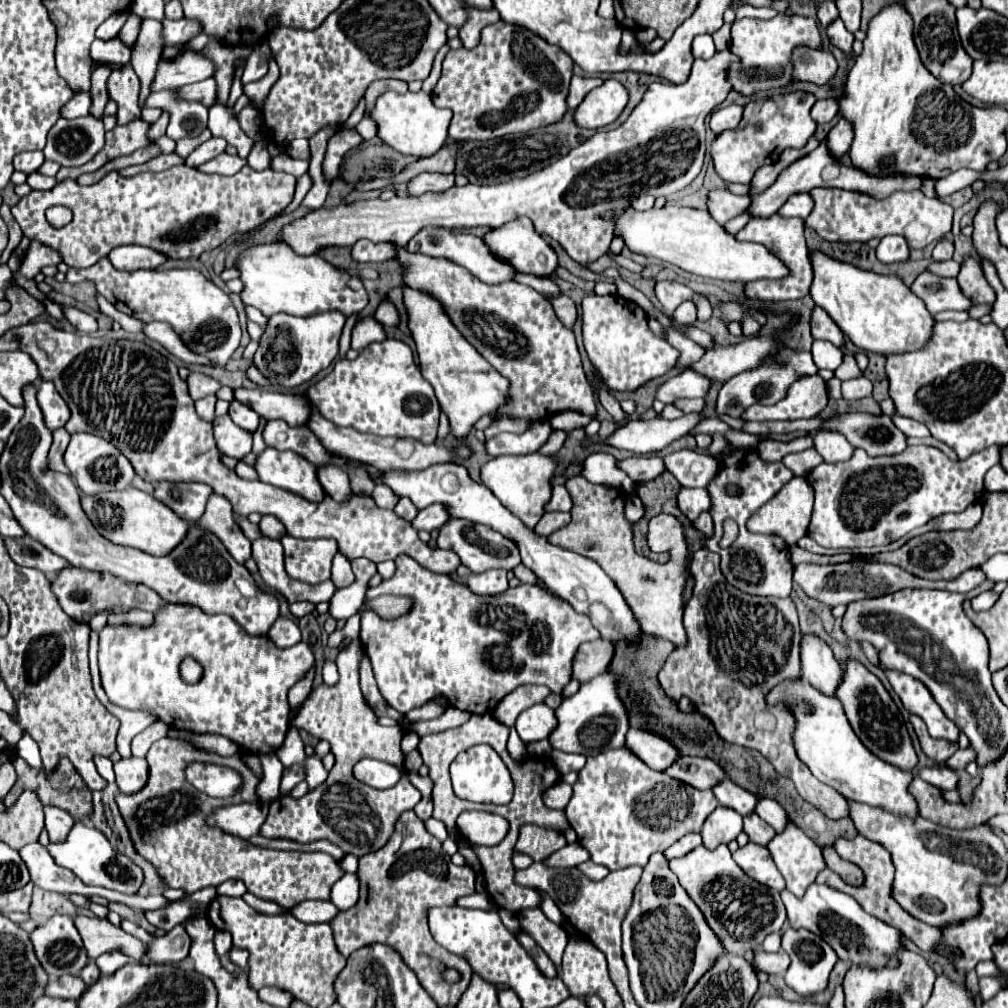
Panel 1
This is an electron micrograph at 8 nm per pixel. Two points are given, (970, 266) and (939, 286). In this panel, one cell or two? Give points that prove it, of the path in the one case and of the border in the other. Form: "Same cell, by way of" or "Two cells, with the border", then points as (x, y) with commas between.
Two cells, with the border (957, 278), (958, 283), (962, 288), (962, 291), (965, 292), (967, 296), (970, 296), (970, 299), (973, 299), (973, 302), (975, 304)

